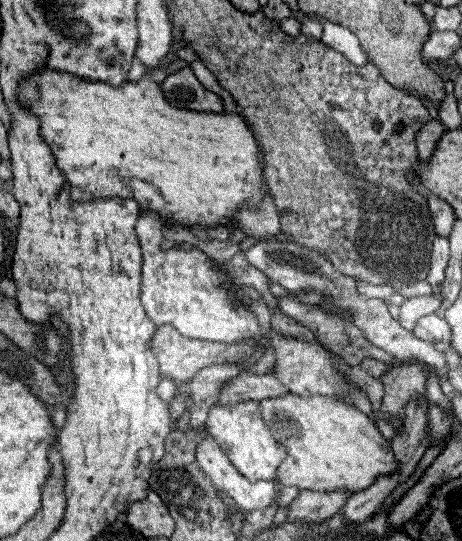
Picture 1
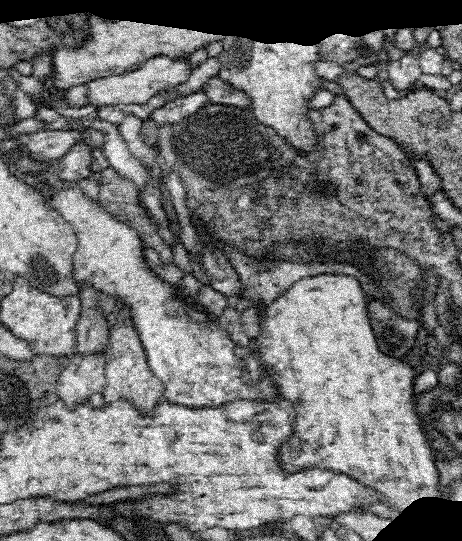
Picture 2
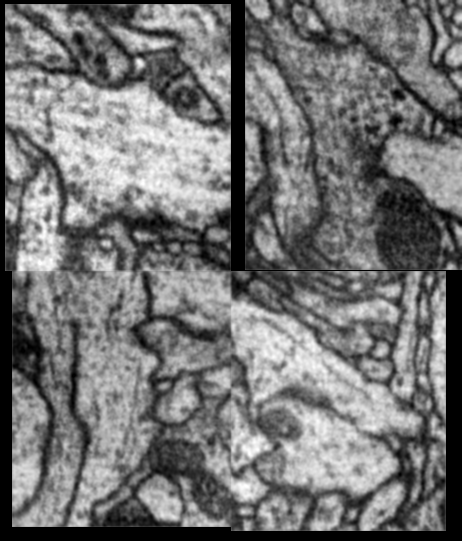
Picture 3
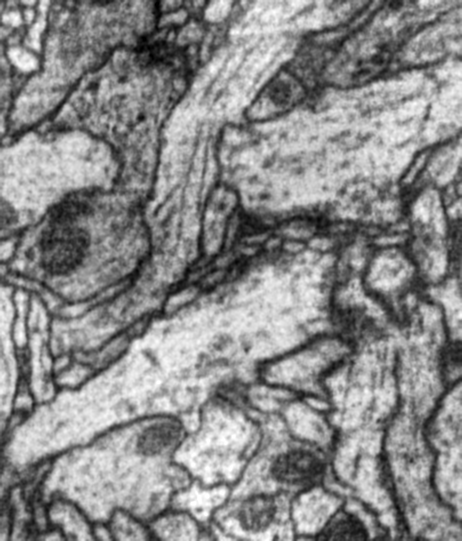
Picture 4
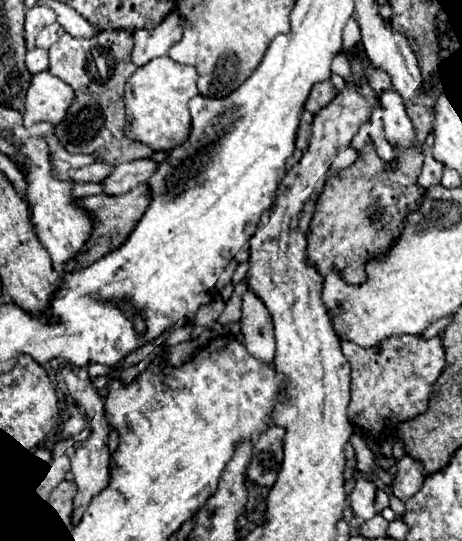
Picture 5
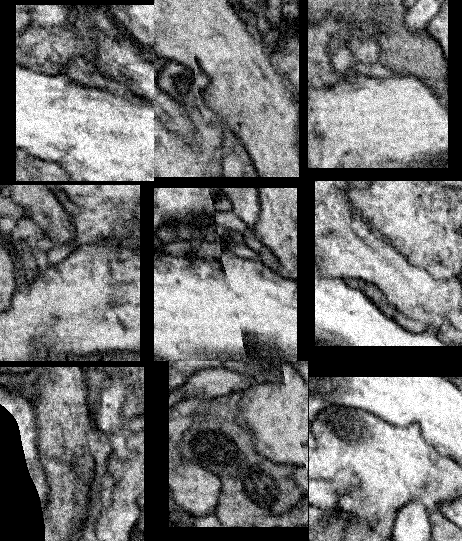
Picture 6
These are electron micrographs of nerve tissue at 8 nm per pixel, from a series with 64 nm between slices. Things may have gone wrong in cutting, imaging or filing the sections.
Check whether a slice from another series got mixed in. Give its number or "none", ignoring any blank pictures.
none

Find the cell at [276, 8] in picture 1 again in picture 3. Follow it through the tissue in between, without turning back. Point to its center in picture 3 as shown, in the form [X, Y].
[280, 3]

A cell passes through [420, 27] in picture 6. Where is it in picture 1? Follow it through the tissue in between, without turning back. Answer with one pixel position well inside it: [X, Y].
[441, 45]

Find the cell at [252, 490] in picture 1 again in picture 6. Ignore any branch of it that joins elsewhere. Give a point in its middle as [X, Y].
[323, 494]

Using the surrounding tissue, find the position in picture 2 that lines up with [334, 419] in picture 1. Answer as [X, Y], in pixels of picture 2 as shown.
[49, 228]

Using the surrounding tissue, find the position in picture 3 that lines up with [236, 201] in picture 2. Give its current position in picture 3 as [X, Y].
[351, 229]

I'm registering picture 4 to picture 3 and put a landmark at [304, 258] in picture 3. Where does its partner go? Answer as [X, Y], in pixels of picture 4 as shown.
[171, 259]

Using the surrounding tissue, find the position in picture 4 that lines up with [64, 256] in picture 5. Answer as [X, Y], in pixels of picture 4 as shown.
[381, 362]

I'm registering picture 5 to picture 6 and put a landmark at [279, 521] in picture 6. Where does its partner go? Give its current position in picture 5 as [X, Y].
[99, 28]

